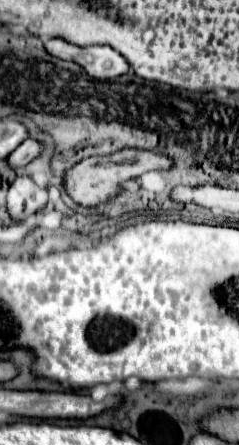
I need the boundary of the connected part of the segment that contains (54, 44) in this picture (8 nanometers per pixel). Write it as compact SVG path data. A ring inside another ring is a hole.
M48 39L44 47L50 55L60 57L64 61L80 63L86 73L94 79L114 79L118 75L128 73L128 61L108 45L92 45L92 47L74 47L66 39Z

